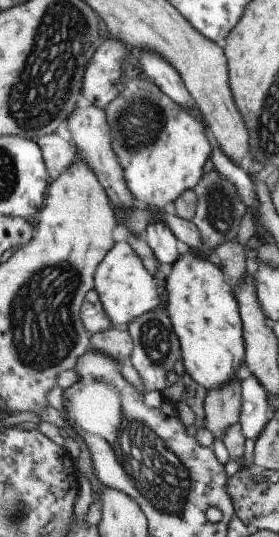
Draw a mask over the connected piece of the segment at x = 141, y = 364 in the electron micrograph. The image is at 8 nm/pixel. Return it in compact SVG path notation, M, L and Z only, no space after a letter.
M161 309L148 310L140 318L127 325L128 332L133 340L133 350L130 358L132 366L140 374L142 388L140 394L146 394L151 390L163 391L168 384L166 374L173 370L174 364L182 358L181 346L172 328L169 314Z

